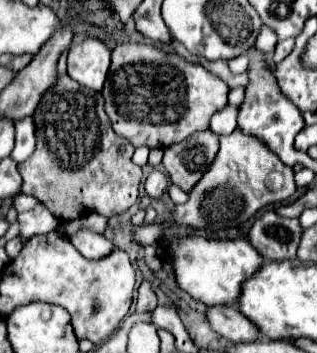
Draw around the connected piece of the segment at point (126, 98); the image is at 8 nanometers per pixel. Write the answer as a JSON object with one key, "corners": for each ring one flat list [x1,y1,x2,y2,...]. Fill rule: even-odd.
{"corners":[[123,43,111,53,111,67,107,83,103,85,105,111,113,123,115,133,123,135,133,143,133,147,145,145,149,149,165,149,173,143,181,143,189,135,209,127,209,117,227,104,229,87,217,75,209,73,203,65,193,65,177,55,161,51,143,43]]}

